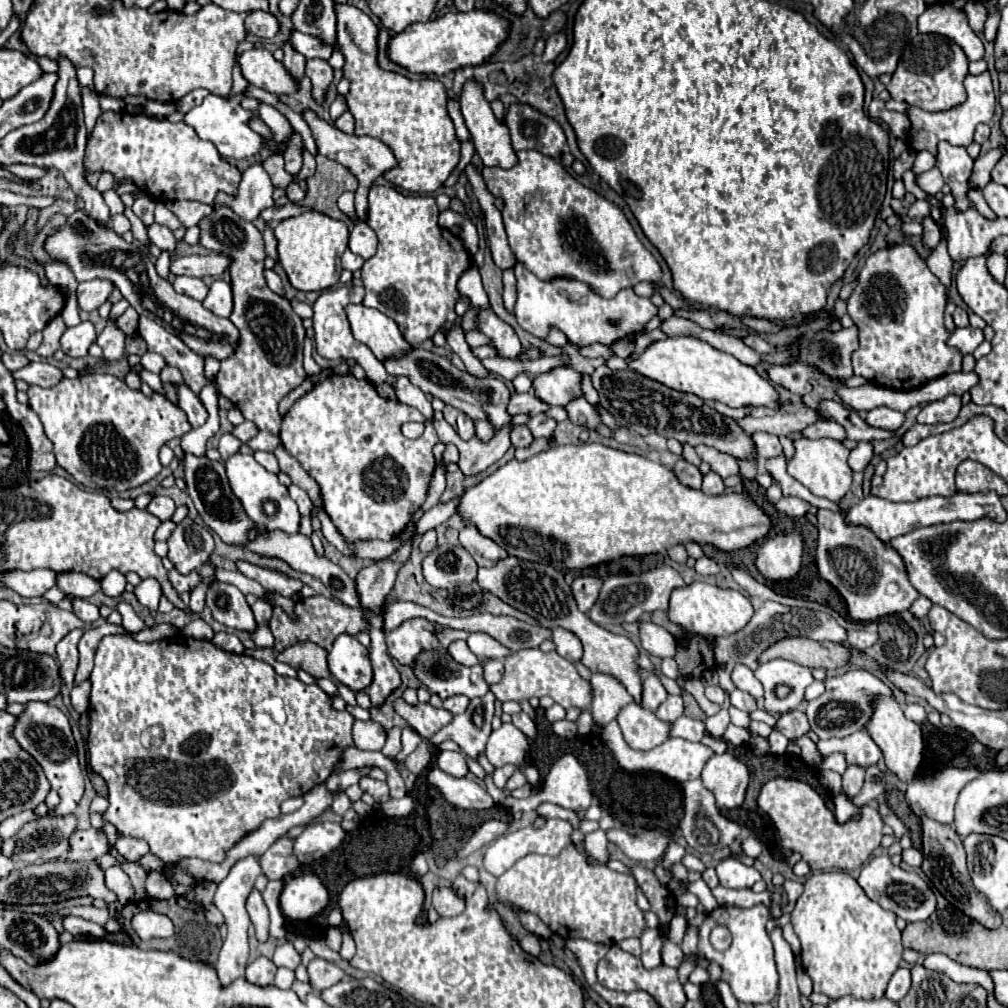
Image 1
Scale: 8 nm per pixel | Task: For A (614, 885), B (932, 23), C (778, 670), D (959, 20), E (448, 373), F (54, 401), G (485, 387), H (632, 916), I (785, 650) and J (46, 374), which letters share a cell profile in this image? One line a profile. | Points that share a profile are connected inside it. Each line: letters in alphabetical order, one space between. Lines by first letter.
A H
B D
C
E G
F
I
J

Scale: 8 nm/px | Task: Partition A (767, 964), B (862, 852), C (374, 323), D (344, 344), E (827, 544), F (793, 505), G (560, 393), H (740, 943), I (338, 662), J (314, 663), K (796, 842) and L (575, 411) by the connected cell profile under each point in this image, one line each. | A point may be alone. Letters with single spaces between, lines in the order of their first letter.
A H
B K
C
D
E
F
G
I
J
L

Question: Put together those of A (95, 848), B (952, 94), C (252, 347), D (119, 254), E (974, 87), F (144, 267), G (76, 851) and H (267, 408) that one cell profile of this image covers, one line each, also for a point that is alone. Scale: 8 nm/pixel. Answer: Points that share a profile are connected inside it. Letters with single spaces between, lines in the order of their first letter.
A G
B
C H
D F
E

